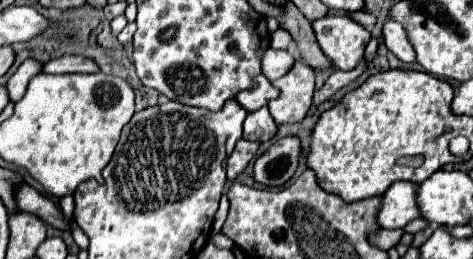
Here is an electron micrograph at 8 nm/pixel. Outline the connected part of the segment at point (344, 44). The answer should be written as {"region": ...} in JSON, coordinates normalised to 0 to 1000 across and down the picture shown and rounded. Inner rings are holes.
{"region":[[[687,62],[660,89],[687,216],[721,270],[746,270],[767,208],[784,131],[738,62]]]}

